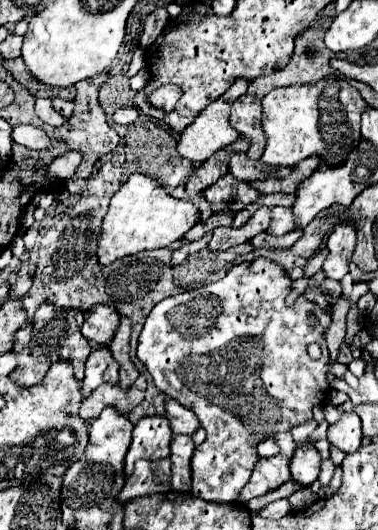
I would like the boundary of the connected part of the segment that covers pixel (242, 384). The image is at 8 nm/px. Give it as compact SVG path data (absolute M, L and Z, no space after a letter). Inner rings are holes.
M266 257L244 261L232 267L220 281L202 285L198 289L168 297L160 301L146 317L144 329L138 341L138 359L146 365L156 387L166 395L188 407L200 419L206 429L206 439L194 449L192 455L192 495L214 501L232 503L240 489L248 483L254 465L258 463L256 445L276 433L292 431L294 427L312 419L312 409L322 405L328 397L326 383L328 349L324 333L332 323L332 315L318 303L308 301L302 295L294 301L294 307L284 305L284 297L290 293L294 279L286 269L272 263ZM228 303L240 303L240 309L228 309ZM308 313L320 317L316 329L308 323ZM308 343L322 347L322 357L312 361L306 353Z

